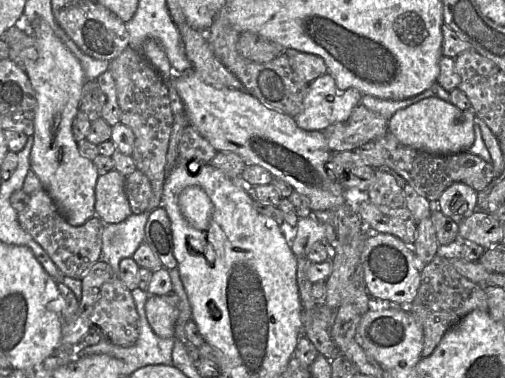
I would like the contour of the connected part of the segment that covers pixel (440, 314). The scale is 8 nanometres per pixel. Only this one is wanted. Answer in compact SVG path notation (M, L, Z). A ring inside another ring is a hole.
M440 255L420 267L420 286L411 304L411 312L419 322L423 332L421 356L429 356L439 344L443 335L469 312L480 309L488 311L484 286L462 276L450 260Z

